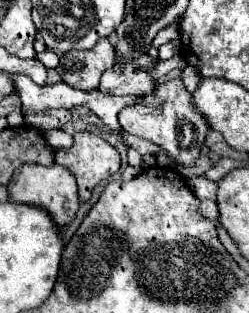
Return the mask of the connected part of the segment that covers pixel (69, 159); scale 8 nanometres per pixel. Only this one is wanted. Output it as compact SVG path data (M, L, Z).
M82 131L74 135L74 145L70 149L56 151L56 163L72 171L80 201L84 203L100 181L110 179L120 169L120 155L102 137Z

